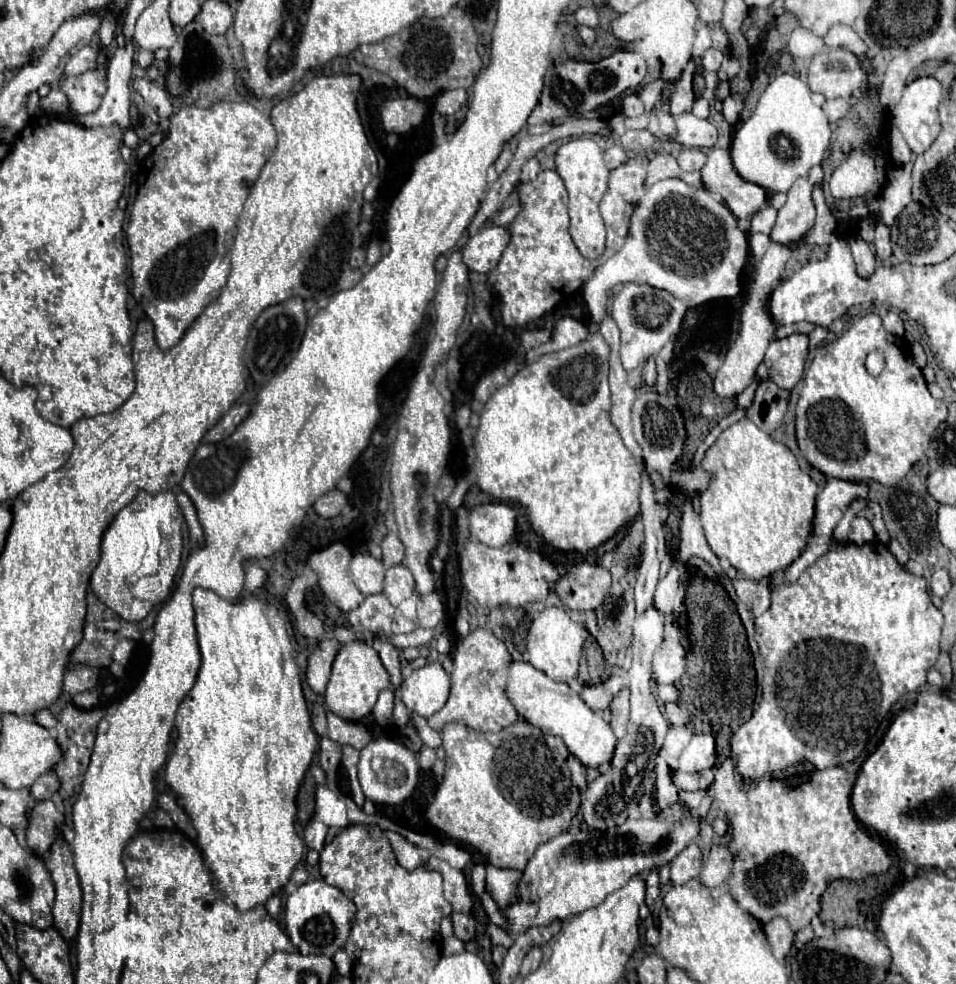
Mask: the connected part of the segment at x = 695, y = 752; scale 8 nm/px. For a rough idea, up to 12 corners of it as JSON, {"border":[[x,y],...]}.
{"border":[[692,735],[680,755],[678,771],[696,773],[712,767],[716,747],[712,735]]}

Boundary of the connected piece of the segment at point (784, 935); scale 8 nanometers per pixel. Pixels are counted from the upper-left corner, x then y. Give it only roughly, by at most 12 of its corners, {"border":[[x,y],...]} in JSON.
{"border":[[774,917],[764,923],[772,953],[784,959],[794,943],[788,921]]}

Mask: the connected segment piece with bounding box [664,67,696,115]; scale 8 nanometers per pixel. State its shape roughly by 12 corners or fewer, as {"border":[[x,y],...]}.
{"border":[[688,67],[664,95],[670,97],[670,111],[690,111],[696,99],[692,67]]}

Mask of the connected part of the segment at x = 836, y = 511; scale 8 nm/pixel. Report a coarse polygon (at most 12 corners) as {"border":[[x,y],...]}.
{"border":[[828,479],[816,499],[814,535],[830,535],[870,487]]}

